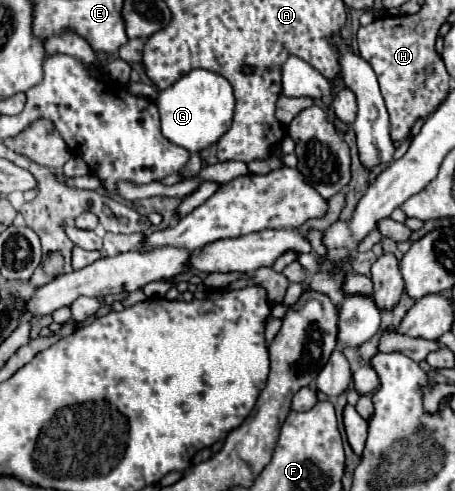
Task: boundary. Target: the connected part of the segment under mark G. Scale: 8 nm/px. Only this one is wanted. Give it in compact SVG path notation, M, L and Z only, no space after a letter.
M191 70L173 86L163 90L155 104L161 114L163 136L189 152L201 152L207 146L215 144L229 130L235 98L231 84L223 76L209 70Z

